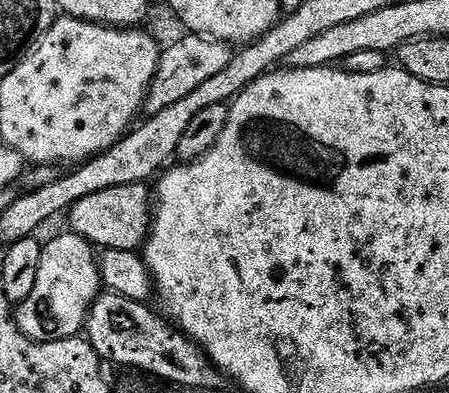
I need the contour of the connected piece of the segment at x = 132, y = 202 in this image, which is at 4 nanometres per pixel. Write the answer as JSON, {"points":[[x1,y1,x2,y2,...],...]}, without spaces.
{"points":[[141,183,104,189,74,204,68,211,73,234,111,251,134,251,145,244,152,222,152,195]]}

